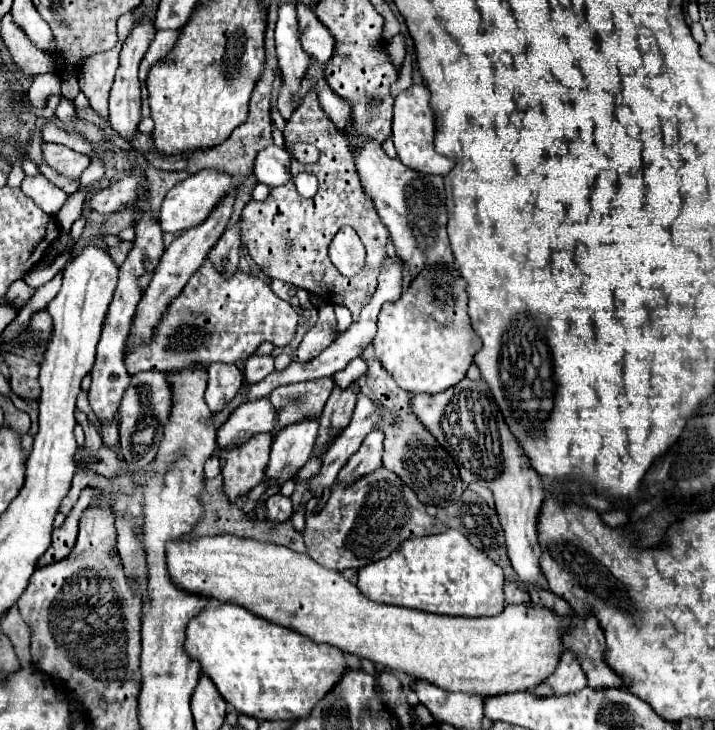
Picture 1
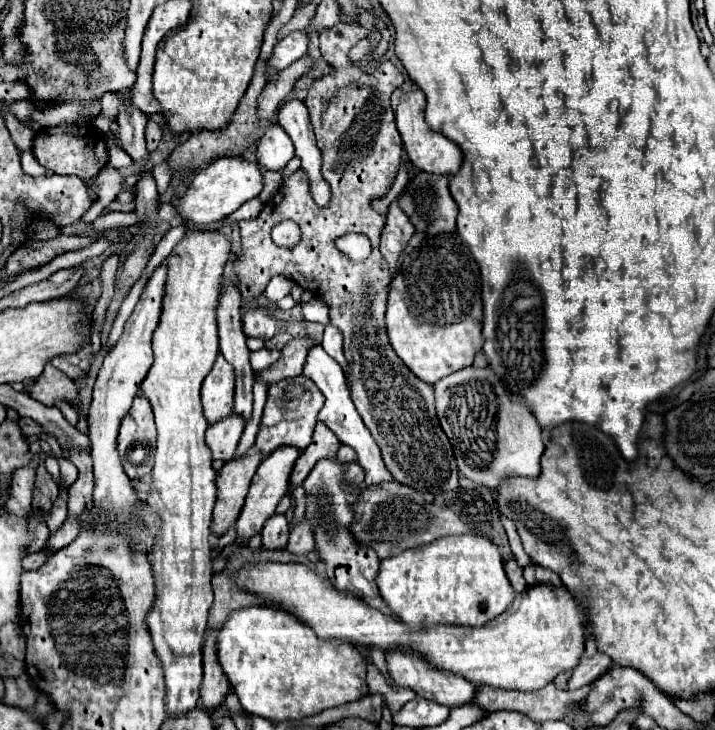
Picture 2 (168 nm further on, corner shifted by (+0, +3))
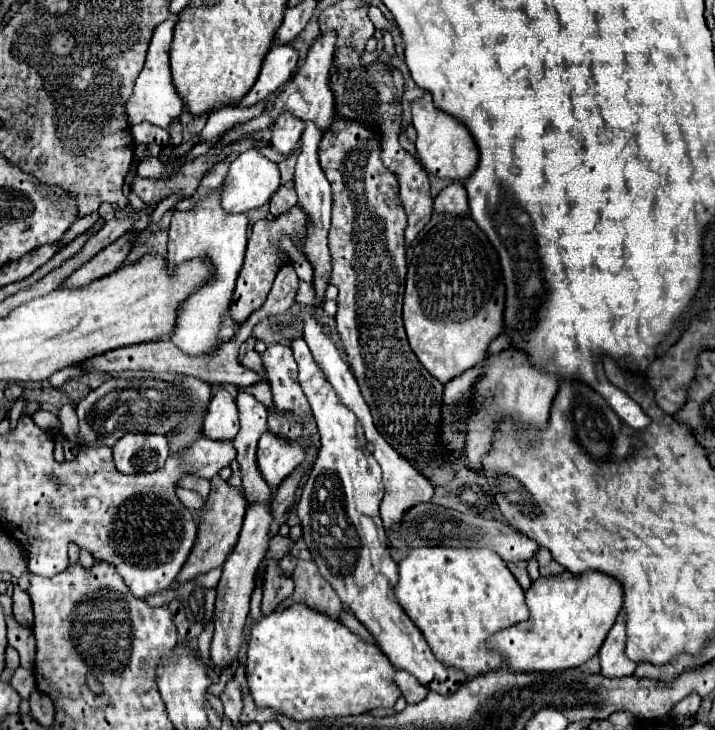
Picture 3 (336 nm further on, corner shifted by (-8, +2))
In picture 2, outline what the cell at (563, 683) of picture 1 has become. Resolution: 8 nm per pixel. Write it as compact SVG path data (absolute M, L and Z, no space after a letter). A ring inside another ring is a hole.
M588 638L586 642L586 650L584 656L580 660L580 664L574 668L574 676L568 682L570 690L578 690L586 684L592 684L600 674L606 674L608 670L612 670L614 662L610 660L610 656L598 652L596 648L596 640Z

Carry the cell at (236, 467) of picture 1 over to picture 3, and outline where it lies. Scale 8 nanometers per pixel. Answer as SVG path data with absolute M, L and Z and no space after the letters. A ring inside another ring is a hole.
M214 475L210 483L212 483L212 489L210 489L210 495L202 507L202 521L198 527L196 545L194 545L186 565L182 567L182 573L178 575L174 589L186 581L192 581L200 573L208 573L210 569L220 567L226 561L226 557L232 553L232 549L238 541L238 533L242 529L242 521L244 521L244 513L246 513L244 491L240 487L232 487L228 481L220 479L220 475Z

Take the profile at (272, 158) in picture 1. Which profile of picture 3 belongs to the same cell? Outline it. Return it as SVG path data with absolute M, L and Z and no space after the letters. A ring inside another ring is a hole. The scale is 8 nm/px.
M282 113L282 117L278 117L278 121L272 125L272 149L276 149L280 155L292 153L298 147L302 129L304 125L298 117L294 117L292 113Z

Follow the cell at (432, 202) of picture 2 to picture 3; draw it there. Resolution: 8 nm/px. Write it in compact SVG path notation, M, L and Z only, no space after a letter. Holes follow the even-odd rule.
M452 183L444 187L436 199L434 199L434 211L436 213L448 213L448 215L462 215L468 209L466 189L462 183Z

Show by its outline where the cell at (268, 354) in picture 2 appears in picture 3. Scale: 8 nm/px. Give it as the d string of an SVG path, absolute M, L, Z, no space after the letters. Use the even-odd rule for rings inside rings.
M286 343L270 345L262 355L262 363L266 369L266 381L272 387L274 403L278 411L294 411L300 415L302 423L310 413L310 405L306 395L298 385L298 369L292 357L292 349Z

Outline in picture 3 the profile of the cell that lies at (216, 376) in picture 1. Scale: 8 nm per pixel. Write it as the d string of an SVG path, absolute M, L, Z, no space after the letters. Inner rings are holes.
M216 385L216 395L210 401L208 415L204 421L204 435L210 439L234 439L238 429L240 425L236 401L224 389L224 385Z

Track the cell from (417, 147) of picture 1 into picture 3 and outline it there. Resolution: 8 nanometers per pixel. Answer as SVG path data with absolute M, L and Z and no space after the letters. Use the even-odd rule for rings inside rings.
M424 93L420 99L412 101L412 125L418 133L416 137L416 153L422 159L426 171L438 177L448 177L454 181L464 181L472 175L478 165L478 149L466 127L460 125L454 117L438 111L432 105L432 95Z

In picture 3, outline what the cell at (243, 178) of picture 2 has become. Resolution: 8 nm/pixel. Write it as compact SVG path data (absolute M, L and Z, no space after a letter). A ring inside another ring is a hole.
M256 149L240 153L228 169L228 175L224 177L220 185L220 205L226 213L246 213L250 209L262 207L270 201L274 191L280 187L280 171L278 165L268 161L264 155L260 155Z

